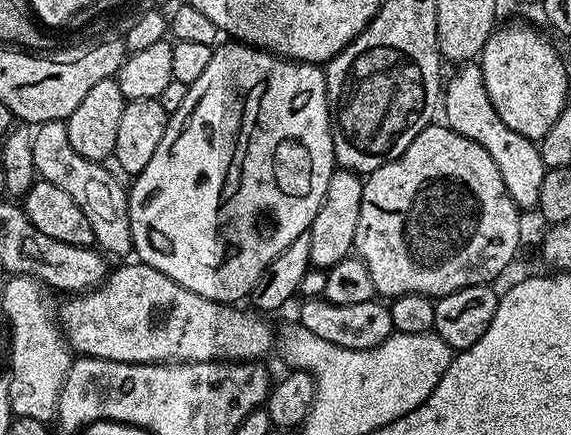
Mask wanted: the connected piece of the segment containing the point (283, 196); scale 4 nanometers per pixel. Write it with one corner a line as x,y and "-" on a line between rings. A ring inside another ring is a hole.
225,41
213,50
210,65
203,71
202,77
188,84
186,101
182,101
182,105
178,105
178,109
169,114
166,133
162,133
162,142
158,144
154,158
147,163
146,169
142,169
142,173
131,180
127,188
130,233
134,255
139,262
158,269
158,273
166,273
166,277
178,281
178,285
210,301
236,305
251,296
258,277
262,277
262,273
276,260
278,253
292,246
294,237
308,234
308,227
326,197
326,185
337,166
332,148
332,126
328,120
324,72
323,66
298,63
294,59
272,55
269,51
261,51
258,47
250,47
239,41

